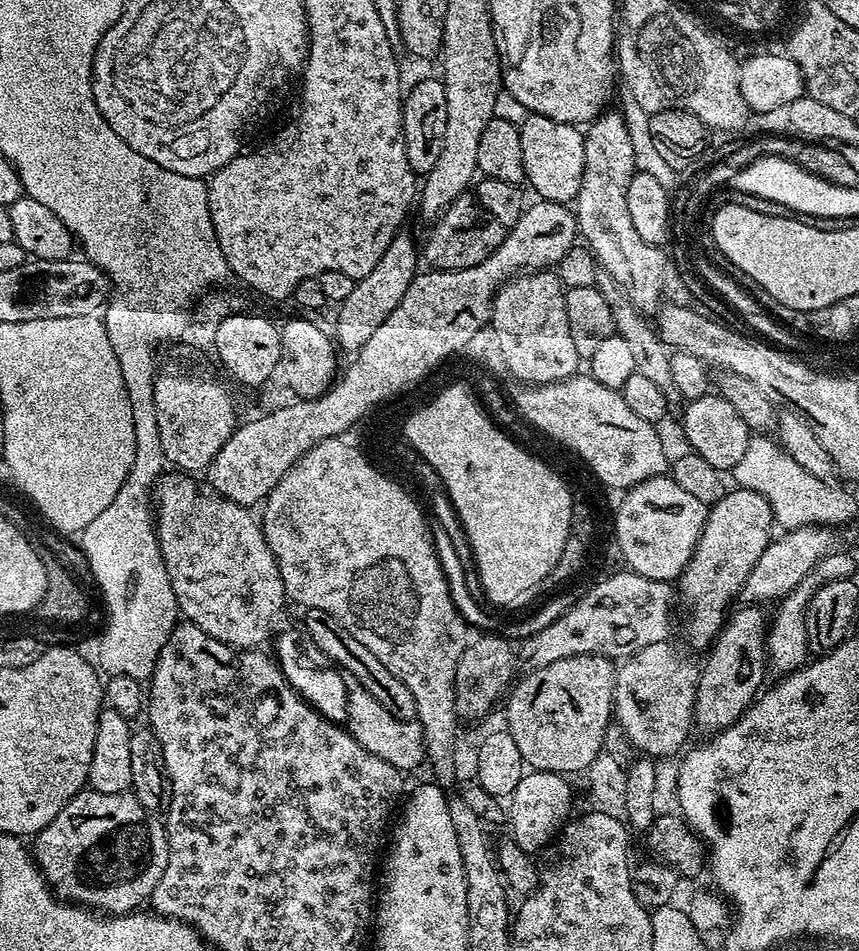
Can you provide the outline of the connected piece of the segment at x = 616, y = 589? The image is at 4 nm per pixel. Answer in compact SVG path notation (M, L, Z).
M625 570L622 572L614 572L604 576L605 580L600 580L588 593L580 594L577 600L572 606L570 606L556 621L550 622L545 629L539 630L539 632L534 633L534 635L527 637L523 641L522 646L519 645L518 648L518 664L525 673L533 672L539 668L545 668L550 666L550 662L558 662L562 658L570 658L571 656L605 656L610 661L613 662L623 662L628 659L629 656L633 656L638 650L642 650L646 646L654 646L655 644L665 643L669 639L668 636L672 632L672 596L674 600L674 588L669 581L666 580L651 580L645 576L640 576L638 573Z

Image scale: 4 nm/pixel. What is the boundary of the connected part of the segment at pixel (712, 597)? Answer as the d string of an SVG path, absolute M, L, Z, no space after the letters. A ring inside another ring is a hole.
M733 487L726 498L708 508L708 517L696 549L692 551L684 572L678 577L679 599L681 596L688 603L684 636L690 647L711 649L726 623L728 603L739 597L741 586L754 570L754 562L762 558L762 550L766 550L769 540L773 539L772 528L774 521L770 502L754 490Z

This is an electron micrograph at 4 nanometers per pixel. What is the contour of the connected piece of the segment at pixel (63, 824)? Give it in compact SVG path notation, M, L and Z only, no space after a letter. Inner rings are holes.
M82 790L34 837L34 864L43 883L61 901L79 902L104 914L122 916L137 911L151 897L161 869L152 861L144 816L145 809L131 791L102 794Z

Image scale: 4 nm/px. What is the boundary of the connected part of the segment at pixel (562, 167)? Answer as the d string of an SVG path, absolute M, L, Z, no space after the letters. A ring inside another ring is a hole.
M539 114L529 115L528 121L523 121L522 135L524 137L524 158L527 171L532 172L538 187L544 191L543 195L548 198L568 198L564 196L581 195L584 186L584 173L588 169L586 160L587 139L585 133L577 125L568 124L564 120L555 120L553 116Z

